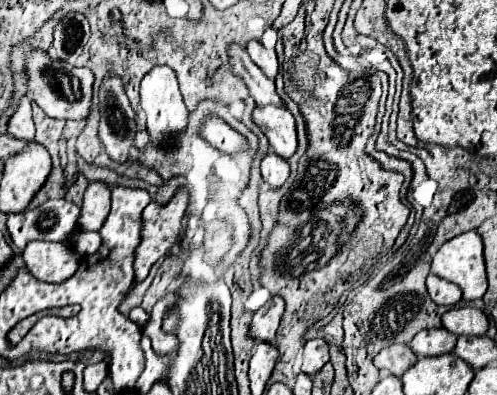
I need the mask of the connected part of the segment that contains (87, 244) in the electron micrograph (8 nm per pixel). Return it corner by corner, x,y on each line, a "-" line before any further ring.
80,230
80,236
76,238
76,246
78,246
78,252
82,256
86,254
94,254
100,246
100,234
98,232
84,232

